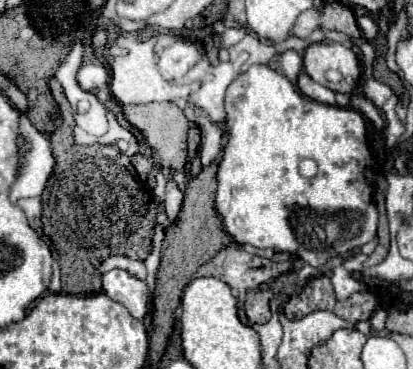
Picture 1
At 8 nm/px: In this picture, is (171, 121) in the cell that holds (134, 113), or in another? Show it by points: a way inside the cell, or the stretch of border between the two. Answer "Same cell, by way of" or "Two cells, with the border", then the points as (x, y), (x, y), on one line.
Same cell, by way of (153, 120)

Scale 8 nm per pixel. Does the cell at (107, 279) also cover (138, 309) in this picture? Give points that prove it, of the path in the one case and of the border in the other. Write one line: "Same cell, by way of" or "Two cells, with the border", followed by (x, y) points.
Same cell, by way of (125, 293)

